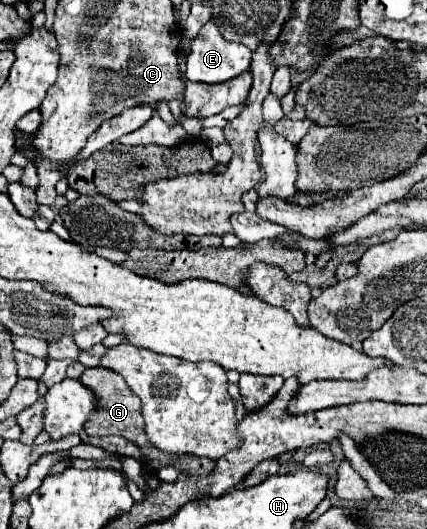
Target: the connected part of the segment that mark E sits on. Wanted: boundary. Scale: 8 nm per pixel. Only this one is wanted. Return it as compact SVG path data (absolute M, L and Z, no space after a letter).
M208 22L202 26L200 34L192 40L192 50L186 58L186 80L202 82L202 84L220 84L246 72L250 68L250 60L252 60L252 52L244 44L224 40L216 24Z

